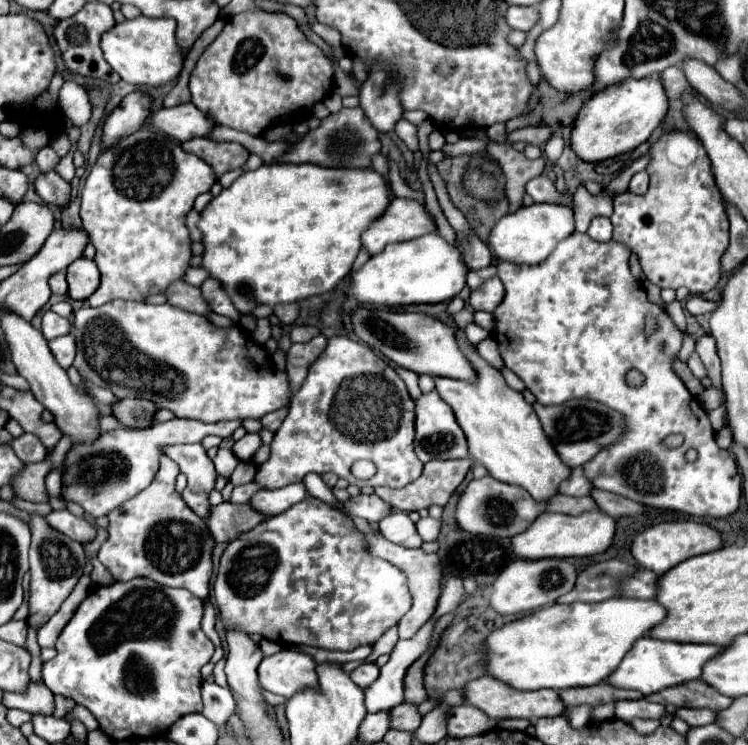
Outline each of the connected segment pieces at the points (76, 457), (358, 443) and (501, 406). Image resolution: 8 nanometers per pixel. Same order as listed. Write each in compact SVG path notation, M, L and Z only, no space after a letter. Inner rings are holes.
M170 419L166 423L156 423L148 429L132 429L132 431L108 431L102 433L90 445L72 447L66 453L66 473L64 473L64 487L62 499L72 499L84 507L84 511L98 519L108 515L114 507L122 505L126 499L132 499L144 487L150 485L158 471L162 445L176 445L176 443L198 443L206 435L230 437L242 421L218 421L218 423L202 423L192 419Z
M330 337L326 349L310 365L308 377L300 391L290 401L290 413L284 419L282 427L274 433L270 445L270 459L258 465L254 483L262 489L278 489L296 481L302 481L308 473L336 473L352 485L386 485L386 487L404 487L420 477L422 461L414 453L414 401L408 399L408 389L394 369L390 369L380 355L376 355L368 345L352 341L348 337ZM358 459L368 459L376 465L376 475L368 481L352 477L350 465Z
M472 345L468 347L468 359L472 359L476 363L476 371L480 371L474 385L440 377L434 381L436 391L452 407L458 425L466 433L470 455L482 463L494 479L518 485L536 501L548 503L560 493L560 483L568 481L572 469L560 461L560 455L556 453L548 435L542 431L532 405L526 403L522 393L510 389L500 371L478 357Z

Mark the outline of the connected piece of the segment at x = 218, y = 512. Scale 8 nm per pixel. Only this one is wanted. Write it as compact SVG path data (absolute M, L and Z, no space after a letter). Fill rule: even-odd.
M220 503L210 509L210 515L204 521L216 543L230 543L240 533L256 527L262 519L264 517L260 513L256 513L250 507L250 503L244 503L244 505Z

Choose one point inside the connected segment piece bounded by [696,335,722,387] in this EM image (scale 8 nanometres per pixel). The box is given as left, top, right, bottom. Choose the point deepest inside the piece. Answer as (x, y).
(705, 346)

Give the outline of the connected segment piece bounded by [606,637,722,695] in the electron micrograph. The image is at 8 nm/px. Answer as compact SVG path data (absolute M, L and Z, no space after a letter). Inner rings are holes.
M640 637L632 649L624 655L616 671L608 675L608 683L620 689L636 689L642 695L648 695L652 691L660 691L664 687L672 687L676 683L684 683L688 679L698 679L702 665L712 659L712 655L718 655L722 647L710 647L710 645L694 645L694 643L678 643L678 641L662 641L652 637Z

